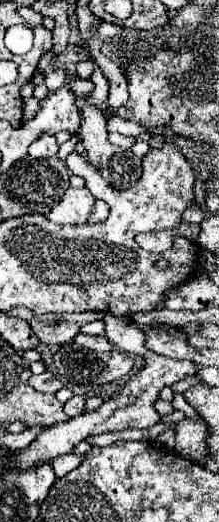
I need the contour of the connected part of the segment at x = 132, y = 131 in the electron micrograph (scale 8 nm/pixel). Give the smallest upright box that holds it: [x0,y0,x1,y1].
[107,115,145,137]

